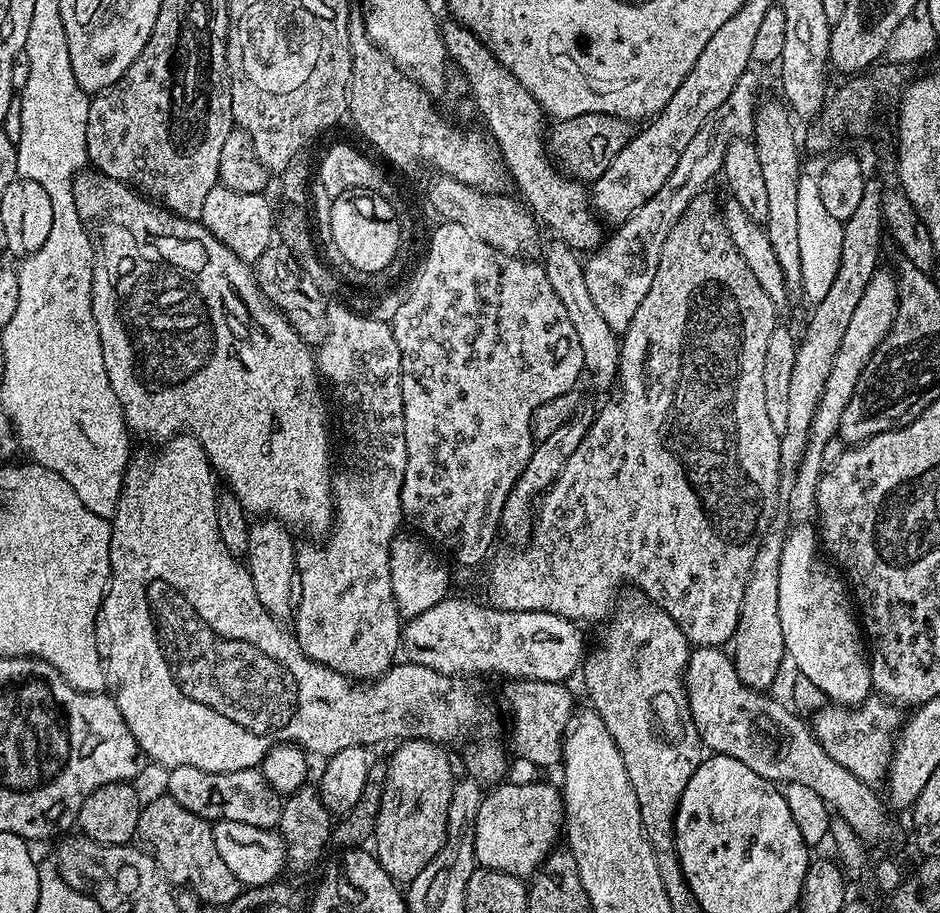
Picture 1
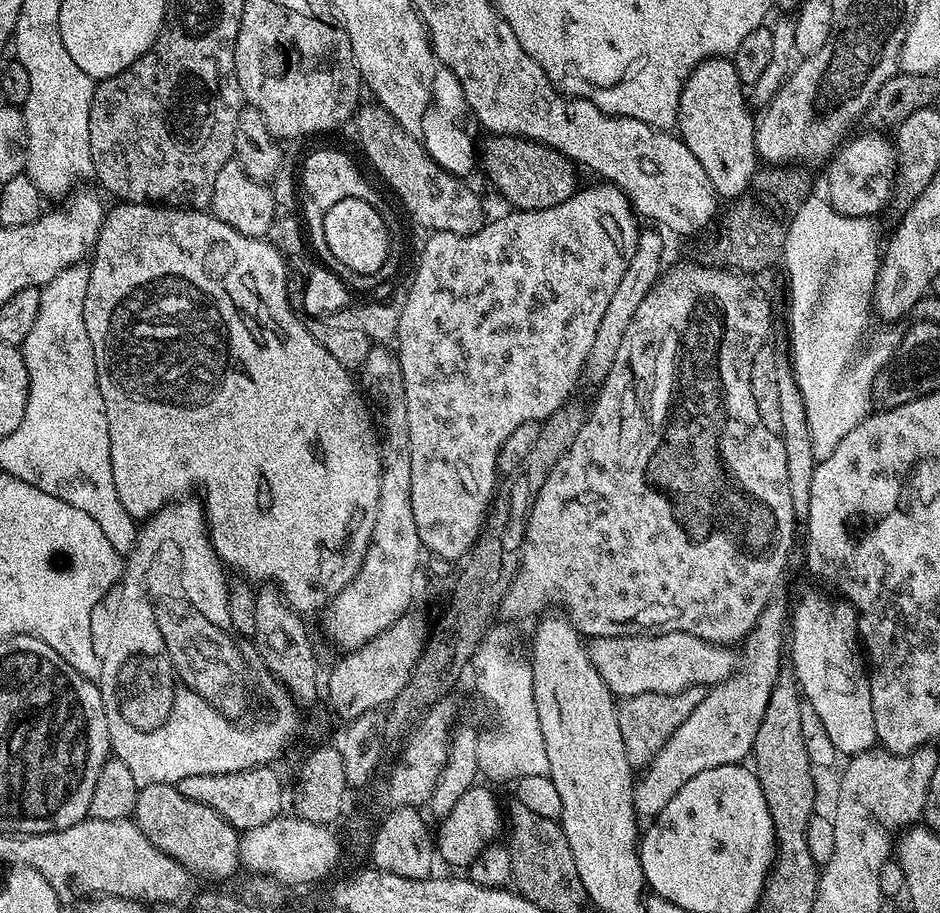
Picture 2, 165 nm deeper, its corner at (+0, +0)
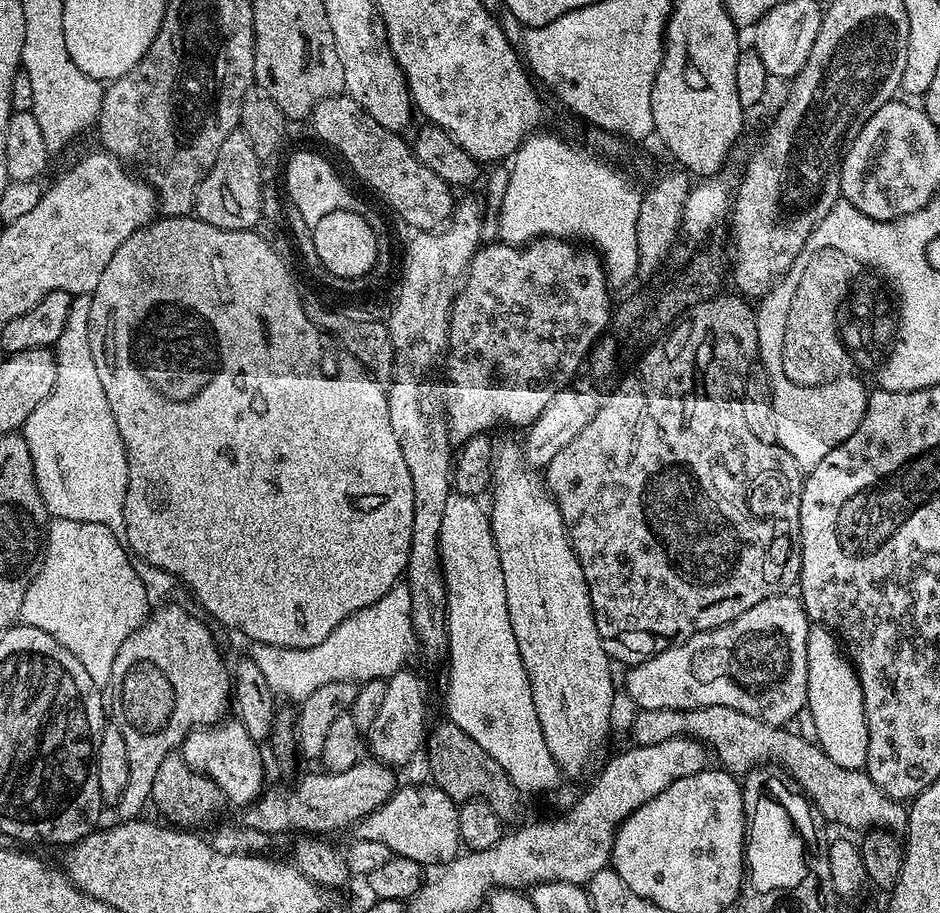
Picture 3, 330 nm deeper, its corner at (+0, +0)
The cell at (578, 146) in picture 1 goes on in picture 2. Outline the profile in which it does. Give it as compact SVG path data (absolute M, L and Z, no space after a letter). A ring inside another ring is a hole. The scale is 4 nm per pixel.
M524 136L483 137L484 145L478 148L478 164L488 175L488 180L509 200L511 207L525 212L537 212L566 202L578 191L577 165L567 160L558 150L545 144L528 140Z

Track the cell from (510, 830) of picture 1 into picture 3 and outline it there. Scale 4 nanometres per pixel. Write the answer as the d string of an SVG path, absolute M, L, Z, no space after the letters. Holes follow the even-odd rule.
M431 782L416 784L413 788L400 786L378 810L354 825L354 836L366 842L382 842L393 856L410 858L422 866L443 866L456 859L462 848L458 834L459 813L457 801Z

